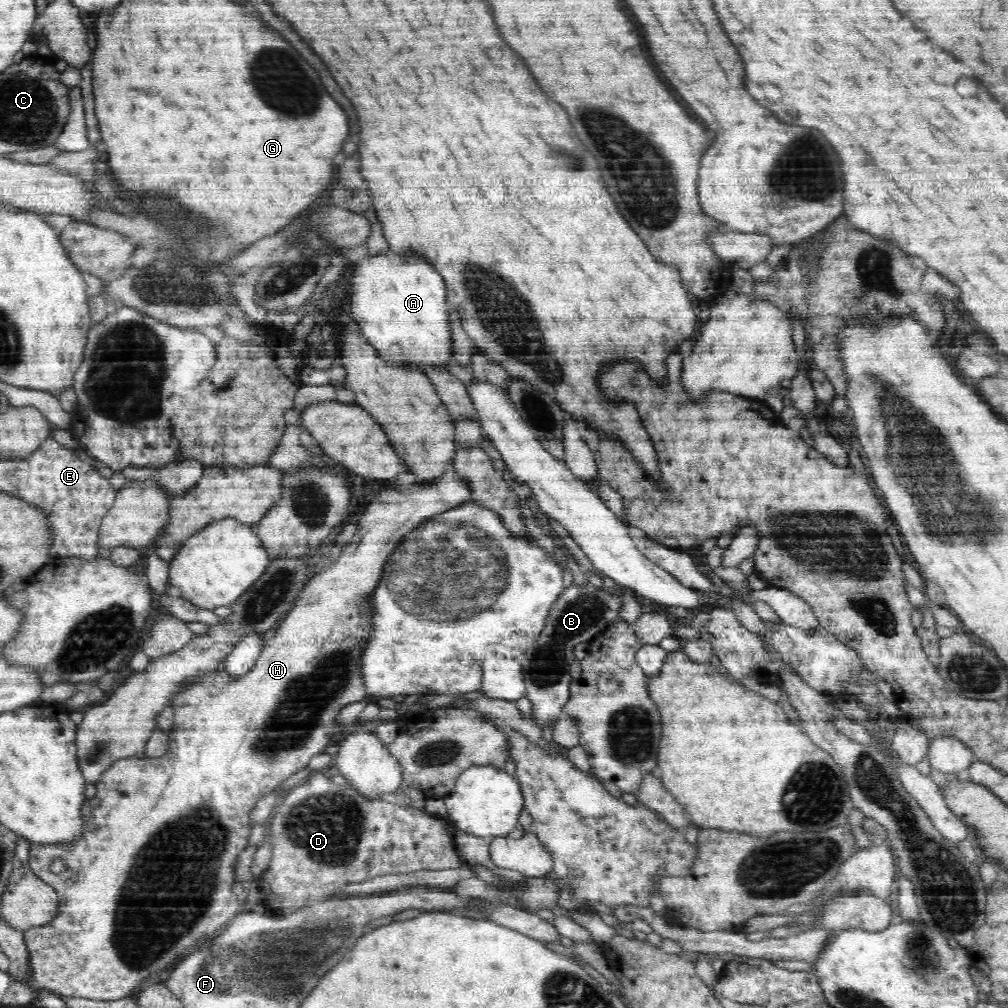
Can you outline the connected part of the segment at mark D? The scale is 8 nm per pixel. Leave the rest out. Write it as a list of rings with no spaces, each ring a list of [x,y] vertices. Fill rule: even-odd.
[[[314,774],[306,784],[289,791],[290,794],[284,796],[276,814],[273,814],[272,822],[267,823],[270,828],[268,844],[272,844],[274,852],[268,870],[260,875],[258,883],[261,903],[267,909],[309,907],[330,898],[334,891],[350,883],[361,883],[377,876],[454,869],[465,864],[454,844],[457,829],[446,819],[412,806],[370,800],[356,791],[354,798],[350,794],[346,796],[344,787],[330,784],[324,774]]]

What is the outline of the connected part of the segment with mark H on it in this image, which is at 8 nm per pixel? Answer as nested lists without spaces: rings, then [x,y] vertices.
[[[450,471],[430,488],[410,488],[406,492],[400,490],[384,490],[380,492],[364,512],[362,520],[358,522],[358,532],[348,544],[340,556],[340,560],[328,568],[322,574],[316,574],[308,584],[306,590],[300,592],[300,598],[296,600],[290,612],[286,615],[272,639],[261,648],[260,656],[255,660],[255,664],[241,675],[230,675],[219,668],[208,673],[200,673],[194,680],[182,687],[180,694],[175,693],[171,698],[171,706],[175,711],[173,728],[168,732],[169,748],[168,752],[161,757],[154,758],[145,756],[140,760],[136,757],[128,757],[118,760],[111,768],[101,776],[94,785],[97,792],[92,799],[86,800],[83,804],[81,818],[84,821],[84,830],[74,842],[65,842],[59,844],[32,844],[30,846],[29,867],[33,869],[38,877],[46,881],[56,891],[59,901],[58,913],[46,925],[38,928],[30,928],[23,931],[25,945],[29,952],[29,961],[31,966],[31,984],[25,986],[20,980],[12,977],[12,986],[2,997],[1,1005],[30,1005],[36,998],[35,991],[48,990],[59,997],[68,998],[90,998],[94,1000],[118,1000],[128,997],[135,988],[146,980],[152,972],[166,971],[173,967],[188,953],[197,948],[203,941],[213,938],[221,930],[226,928],[226,923],[238,912],[238,906],[235,905],[239,886],[235,878],[234,864],[238,860],[238,855],[244,852],[250,838],[253,824],[250,821],[250,810],[254,804],[261,800],[266,794],[272,793],[277,787],[296,774],[299,770],[308,767],[310,760],[316,754],[324,752],[328,744],[331,744],[332,734],[338,732],[336,724],[336,714],[342,710],[346,704],[363,700],[366,696],[362,675],[360,672],[360,661],[365,649],[367,638],[371,631],[371,596],[374,588],[380,580],[380,575],[384,569],[386,560],[393,554],[397,544],[402,538],[412,532],[420,523],[432,519],[434,514],[442,514],[444,510],[450,510],[458,504],[471,501],[470,486],[466,482],[461,482],[454,478]]]

